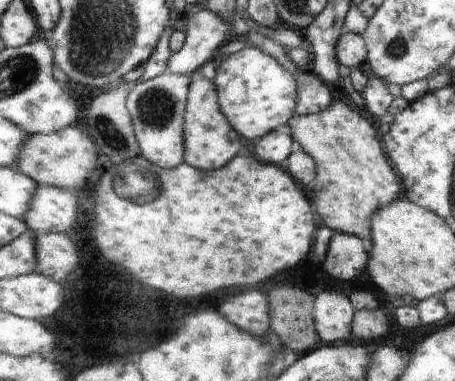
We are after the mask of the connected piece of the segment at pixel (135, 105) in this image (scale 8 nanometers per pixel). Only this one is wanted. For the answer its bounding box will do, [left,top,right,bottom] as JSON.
[128,74,193,168]

